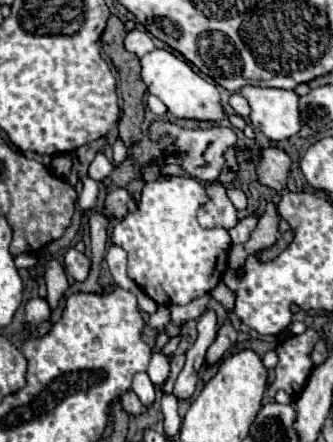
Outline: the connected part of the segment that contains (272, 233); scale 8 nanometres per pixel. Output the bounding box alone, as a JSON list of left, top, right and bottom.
[244,203,278,255]

